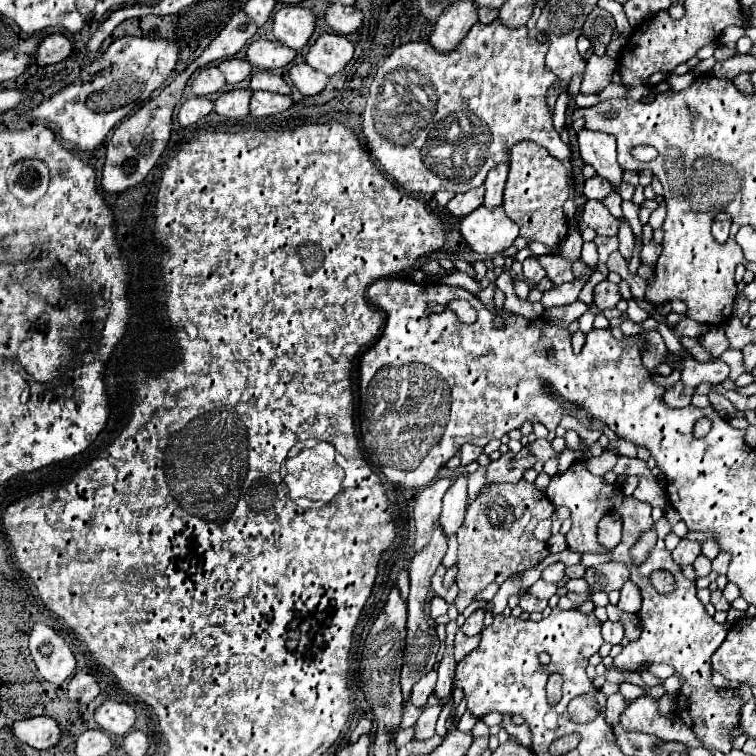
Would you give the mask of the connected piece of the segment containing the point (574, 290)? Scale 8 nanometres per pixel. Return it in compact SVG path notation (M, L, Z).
M589 275L579 277L579 279L571 281L571 283L563 283L559 287L553 287L553 289L545 291L545 295L541 299L543 307L545 309L551 309L555 305L569 305L569 303L577 301L577 297L579 297L579 293L581 293L581 289L585 287L587 281L589 281Z

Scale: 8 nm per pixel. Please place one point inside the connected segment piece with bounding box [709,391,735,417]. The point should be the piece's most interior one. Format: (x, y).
(718, 401)

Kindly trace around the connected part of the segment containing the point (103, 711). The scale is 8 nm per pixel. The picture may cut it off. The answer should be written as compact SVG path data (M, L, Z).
M105 701L95 711L95 721L99 727L111 735L125 735L131 731L135 723L135 711L127 703L117 701Z

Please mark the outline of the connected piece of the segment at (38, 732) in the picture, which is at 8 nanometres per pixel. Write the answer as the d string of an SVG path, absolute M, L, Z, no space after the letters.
M33 717L11 725L15 737L35 749L51 749L61 741L61 727L51 717Z

